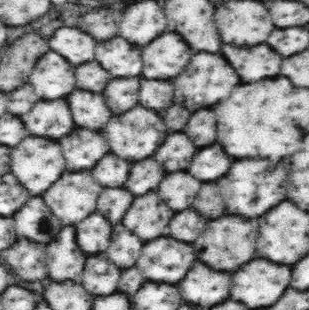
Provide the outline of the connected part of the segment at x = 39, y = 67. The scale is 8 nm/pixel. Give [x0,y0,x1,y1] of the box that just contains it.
[30,51,74,99]

